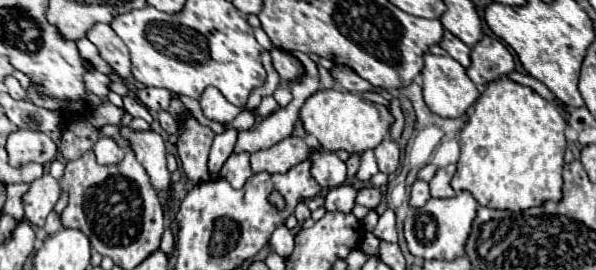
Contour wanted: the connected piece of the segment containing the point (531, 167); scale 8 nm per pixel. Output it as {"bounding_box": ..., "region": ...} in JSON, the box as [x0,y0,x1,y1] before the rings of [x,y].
{"bounding_box":[452,78,566,210],"region":[[[510,78],[494,80],[476,100],[466,126],[460,132],[460,160],[452,178],[456,192],[468,190],[480,206],[496,210],[528,210],[546,200],[558,202],[562,198],[562,166],[566,152],[566,120],[554,102],[544,100],[532,88],[512,82]]]}

